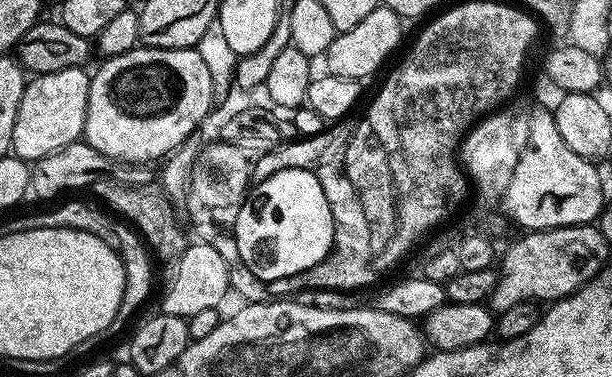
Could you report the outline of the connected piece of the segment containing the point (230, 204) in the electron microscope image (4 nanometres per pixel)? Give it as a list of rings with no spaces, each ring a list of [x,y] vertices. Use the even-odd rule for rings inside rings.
[[[215,140],[201,147],[195,162],[190,168],[190,182],[184,191],[185,197],[190,197],[190,222],[194,226],[204,224],[208,231],[207,239],[216,242],[215,246],[228,265],[230,265],[230,278],[238,278],[242,282],[243,299],[250,302],[263,301],[267,283],[259,282],[254,274],[246,274],[246,265],[240,256],[240,248],[236,248],[234,225],[236,216],[240,216],[240,208],[251,189],[251,167],[242,166],[243,144],[232,144]]]

